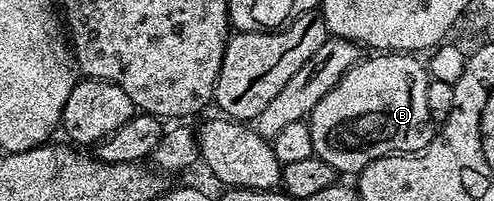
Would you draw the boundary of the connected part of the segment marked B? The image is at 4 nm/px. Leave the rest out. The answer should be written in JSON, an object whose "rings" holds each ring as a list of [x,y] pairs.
{"rings":[[[375,53],[372,56],[372,59],[364,58],[356,63],[353,69],[349,69],[349,73],[345,73],[345,77],[341,77],[341,81],[337,81],[337,85],[333,89],[329,89],[329,93],[325,93],[325,97],[321,97],[321,101],[317,101],[317,105],[312,109],[309,116],[314,155],[321,161],[329,161],[329,165],[333,165],[333,169],[337,173],[343,173],[343,171],[358,173],[362,171],[365,165],[369,165],[375,159],[380,159],[386,155],[423,151],[431,143],[433,120],[429,113],[429,105],[425,105],[425,89],[429,82],[428,68],[423,63],[419,64],[415,60],[418,58],[411,53]]]}

